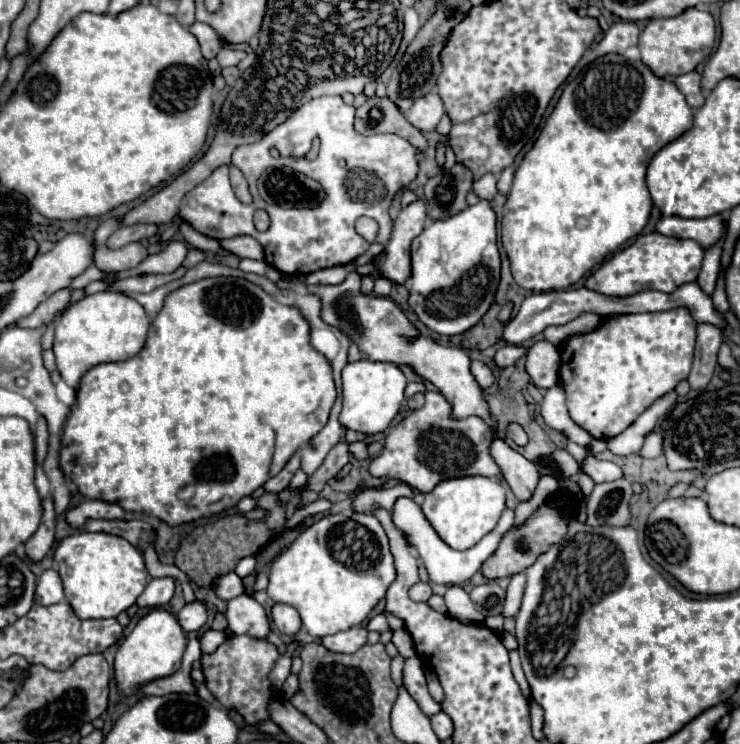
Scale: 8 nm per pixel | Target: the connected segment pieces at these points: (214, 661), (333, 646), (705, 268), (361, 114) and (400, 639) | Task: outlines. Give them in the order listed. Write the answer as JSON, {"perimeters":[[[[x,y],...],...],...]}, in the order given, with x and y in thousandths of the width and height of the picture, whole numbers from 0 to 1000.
{"perimeters":[[[[315,855],[307,858],[293,876],[272,882],[274,903],[280,911],[280,925],[304,952],[320,952],[334,973],[345,976],[353,968],[364,965],[364,944],[372,938],[372,927],[361,911],[369,898],[377,876],[361,860],[345,860],[339,855]]],[[[474,841],[469,847],[461,847],[455,852],[447,852],[447,855],[434,858],[434,863],[447,876],[474,879],[474,876],[482,876],[496,863],[496,852],[499,849],[496,849],[493,841]]],[[[977,320],[972,328],[961,331],[953,336],[953,349],[947,358],[947,366],[942,371],[942,382],[950,387],[950,392],[961,395],[966,390],[966,379],[969,379],[969,368],[974,363],[974,331],[977,331]]],[[[504,129],[482,148],[480,175],[493,183],[531,177],[531,180],[553,188],[564,202],[577,199],[577,188],[572,185],[572,180],[558,167],[553,167],[547,153],[539,151],[536,140],[523,129],[518,129],[518,132]]],[[[534,849],[531,852],[531,866],[539,871],[539,879],[545,884],[553,884],[553,882],[561,882],[564,876],[555,871],[555,855],[550,849]]]]}

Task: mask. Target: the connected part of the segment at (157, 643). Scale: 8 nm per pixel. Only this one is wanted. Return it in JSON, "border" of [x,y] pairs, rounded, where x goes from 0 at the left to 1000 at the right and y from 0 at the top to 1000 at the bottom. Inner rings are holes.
{"border":[[[207,820],[199,828],[193,828],[155,879],[153,898],[155,898],[158,927],[169,935],[180,935],[182,927],[188,927],[193,919],[239,903],[250,866],[253,866],[253,852],[242,841],[239,831],[226,820]]]}

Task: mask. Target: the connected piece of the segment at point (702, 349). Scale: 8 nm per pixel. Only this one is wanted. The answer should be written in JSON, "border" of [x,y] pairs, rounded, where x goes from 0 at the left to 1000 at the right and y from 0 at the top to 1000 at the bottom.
{"border":[[[945,435],[942,441],[942,465],[939,487],[931,503],[931,516],[936,524],[953,522],[969,492],[969,473],[974,462],[974,444],[961,435]]]}

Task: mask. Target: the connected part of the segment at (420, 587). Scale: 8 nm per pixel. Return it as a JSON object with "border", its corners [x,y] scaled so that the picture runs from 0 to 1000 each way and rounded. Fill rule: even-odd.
{"border":[[[564,782],[555,788],[553,793],[553,801],[561,806],[561,809],[577,809],[580,801],[582,801],[582,788],[580,785],[572,785],[572,782]]]}

